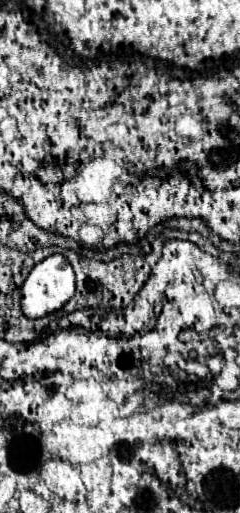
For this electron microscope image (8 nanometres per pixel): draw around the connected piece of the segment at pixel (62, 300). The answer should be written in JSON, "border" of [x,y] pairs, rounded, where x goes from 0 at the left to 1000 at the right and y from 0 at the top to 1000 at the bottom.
{"border":[[[221,495],[163,511],[96,550],[88,604],[121,624],[154,624],[263,600],[304,573],[313,530],[254,495]]]}

